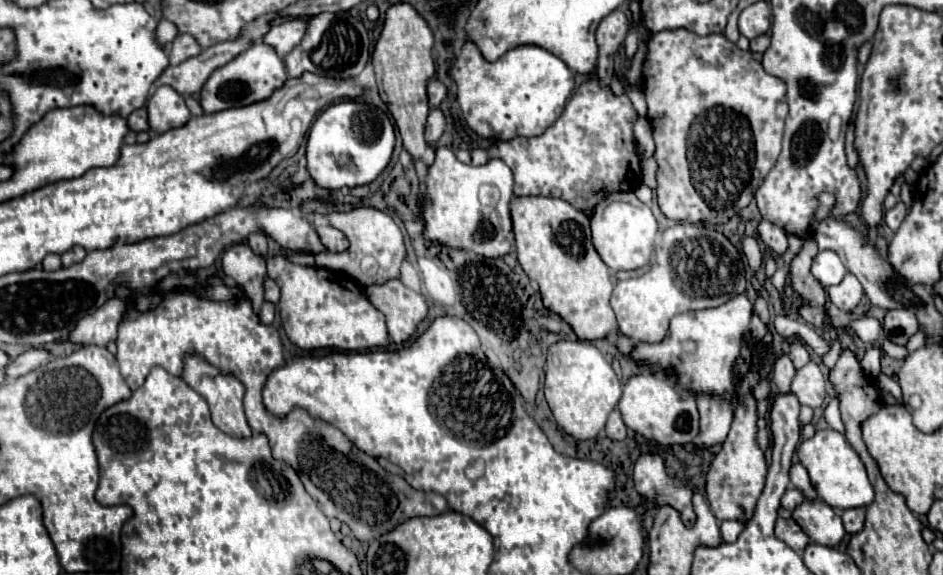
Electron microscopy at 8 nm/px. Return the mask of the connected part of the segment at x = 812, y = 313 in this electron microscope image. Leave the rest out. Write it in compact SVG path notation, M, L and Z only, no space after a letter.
M807 238L799 254L791 260L789 264L789 278L791 278L791 288L797 296L803 298L803 304L799 306L799 316L805 318L811 326L817 330L829 330L831 328L831 318L825 310L827 294L819 282L815 282L811 274L811 262L817 256L817 246L813 238Z

